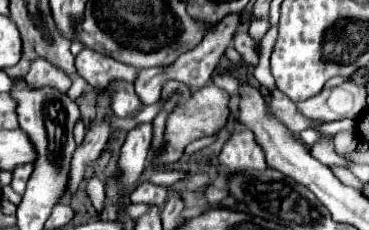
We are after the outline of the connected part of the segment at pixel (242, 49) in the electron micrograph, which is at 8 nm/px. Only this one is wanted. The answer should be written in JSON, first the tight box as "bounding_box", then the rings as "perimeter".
{"bounding_box":[233,30,257,66],"perimeter":[[[237,30],[233,36],[233,46],[237,48],[237,52],[243,56],[243,60],[247,64],[257,66],[257,52],[255,52],[255,44],[253,38],[245,32],[245,30]]]}

